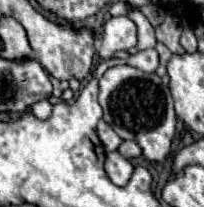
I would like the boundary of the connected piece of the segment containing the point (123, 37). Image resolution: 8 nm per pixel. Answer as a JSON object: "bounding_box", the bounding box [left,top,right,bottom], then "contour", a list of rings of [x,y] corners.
{"bounding_box":[97,17,137,58],"contour":[[[112,17],[109,22],[105,22],[101,44],[97,48],[101,58],[113,58],[115,52],[129,50],[133,46],[137,46],[137,26],[131,18]]]}

